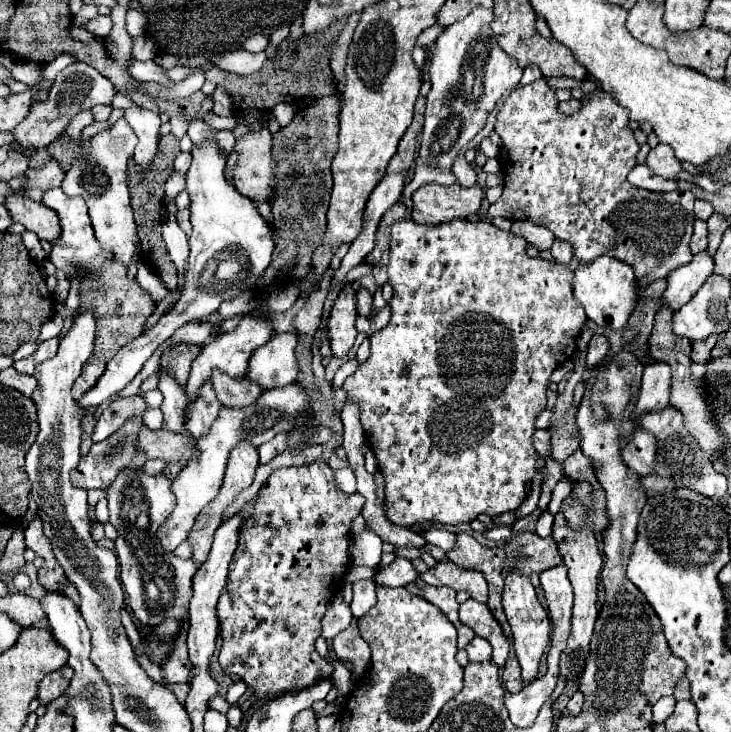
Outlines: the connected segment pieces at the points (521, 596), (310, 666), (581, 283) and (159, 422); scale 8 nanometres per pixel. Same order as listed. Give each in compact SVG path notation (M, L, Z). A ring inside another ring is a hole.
M510 572L506 576L504 592L502 592L502 608L504 608L504 614L506 614L508 624L512 628L512 640L514 640L516 658L518 658L520 668L522 668L522 680L528 684L536 678L542 654L544 654L546 646L550 644L548 612L538 602L538 596L534 592L534 586L532 586L530 578L524 576L522 572Z
M316 460L310 466L300 466L300 468L276 468L268 476L266 484L262 486L262 490L258 494L258 500L254 504L254 510L250 512L250 516L244 518L244 524L240 528L238 548L236 548L236 552L232 556L230 574L228 574L224 592L220 594L218 606L216 606L218 620L220 620L220 630L222 630L222 642L224 642L222 650L220 650L220 666L224 668L224 672L240 676L240 680L244 680L252 688L252 696L256 700L270 700L270 698L276 698L276 694L286 694L286 692L296 692L296 690L310 688L316 682L330 680L332 672L334 672L332 664L316 652L314 642L320 636L320 620L324 616L326 602L328 602L328 598L332 598L338 592L338 582L342 582L342 578L346 576L346 568L350 564L350 558L348 558L350 524L360 514L360 510L364 506L364 498L360 494L344 494L344 492L340 492L334 486L330 474L332 474L332 468L326 462L322 462L322 460Z
M600 256L590 264L580 264L574 272L574 298L584 306L586 316L598 326L622 330L638 304L638 286L632 266L610 256Z
M148 408L144 412L144 426L146 428L152 428L152 430L160 430L164 426L164 414L160 408Z

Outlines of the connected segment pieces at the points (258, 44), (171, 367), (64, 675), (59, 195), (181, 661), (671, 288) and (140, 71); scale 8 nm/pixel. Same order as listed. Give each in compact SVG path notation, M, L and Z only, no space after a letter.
M260 34L250 36L250 38L242 44L242 48L244 48L244 50L250 50L250 52L266 50L266 46L268 46L268 38L264 38L264 36L260 36Z
M178 344L178 346L174 346L174 348L170 348L170 350L166 350L162 354L162 364L184 386L186 384L186 378L188 378L188 372L190 372L190 364L198 356L198 352L200 352L198 348L186 350L184 344Z
M62 666L60 670L44 676L44 678L40 680L40 684L38 684L38 696L36 696L38 702L46 706L46 704L50 704L54 698L62 696L62 694L66 692L70 680L72 680L72 668L70 668L70 666Z
M52 188L52 190L48 190L48 192L44 194L44 200L42 200L42 202L44 202L44 206L52 208L52 210L58 214L60 226L62 226L62 236L54 242L52 252L50 252L50 256L48 256L48 260L50 260L56 268L60 268L60 270L66 272L68 266L70 266L70 262L72 262L74 266L78 266L78 268L82 268L82 270L92 270L92 272L96 272L98 266L100 266L104 260L112 258L112 252L104 252L104 248L100 248L100 242L98 242L96 236L94 236L94 230L92 230L88 212L86 212L86 202L84 202L80 196L68 198L68 196L62 192L62 188Z
M184 620L182 632L180 632L180 636L176 640L176 648L172 650L168 662L162 664L162 676L164 676L166 684L188 682L188 678L190 678L192 662L188 658L188 648L186 648L186 630L188 630L188 622Z
M708 252L696 254L692 258L692 262L684 264L682 268L678 268L678 270L674 270L674 272L670 272L666 276L668 288L662 294L660 304L662 306L668 306L668 308L672 308L676 312L688 300L692 300L694 292L700 290L700 286L712 274L712 270L714 270L712 256L708 256Z
M132 60L130 64L130 74L132 78L140 80L140 82L158 82L158 84L172 84L172 80L168 78L168 74L152 60L148 62L138 62L138 60Z

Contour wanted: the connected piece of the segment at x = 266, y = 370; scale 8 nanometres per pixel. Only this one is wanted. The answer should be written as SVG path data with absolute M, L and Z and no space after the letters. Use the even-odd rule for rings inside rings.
M276 334L260 346L248 364L248 380L264 390L284 388L296 382L298 360L294 354L296 334Z

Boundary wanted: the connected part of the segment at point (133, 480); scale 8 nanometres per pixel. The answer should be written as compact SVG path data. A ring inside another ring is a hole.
M124 468L112 486L108 488L108 510L110 522L118 530L116 554L120 562L120 582L128 596L134 616L142 624L156 626L166 618L184 620L188 616L188 602L192 598L192 578L200 564L192 558L178 558L174 552L164 552L160 540L156 540L156 530L166 520L168 512L174 508L174 494L170 490L170 480L162 474L144 476L138 470ZM148 584L154 584L158 592L148 592Z

